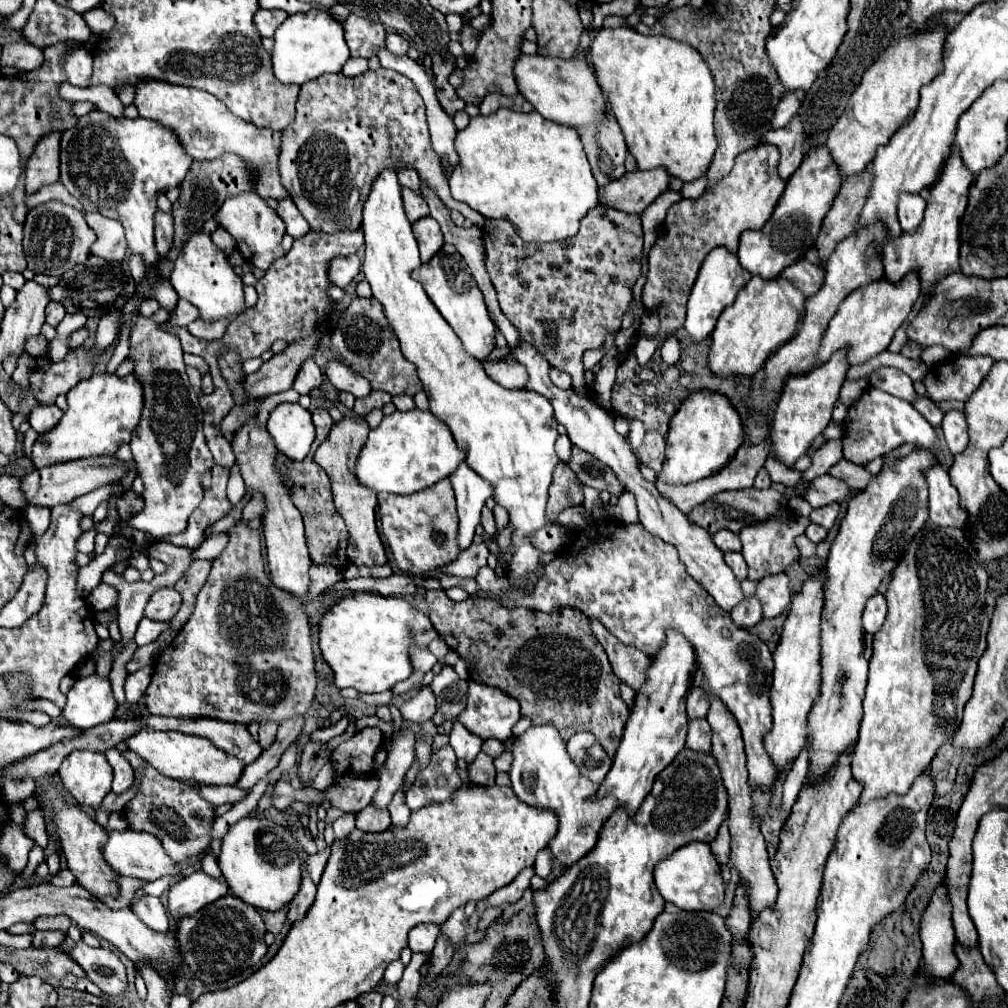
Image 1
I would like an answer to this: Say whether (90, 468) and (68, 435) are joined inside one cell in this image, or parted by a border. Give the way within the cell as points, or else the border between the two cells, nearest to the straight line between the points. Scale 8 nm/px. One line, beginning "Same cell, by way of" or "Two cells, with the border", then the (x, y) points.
Two cells, with the border (36, 468), (39, 469), (47, 466), (55, 466), (55, 464), (58, 463), (72, 462), (76, 459), (114, 456)

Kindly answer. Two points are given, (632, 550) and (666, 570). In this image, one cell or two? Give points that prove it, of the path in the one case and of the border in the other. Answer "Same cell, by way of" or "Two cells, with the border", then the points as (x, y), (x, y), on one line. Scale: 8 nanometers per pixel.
Same cell, by way of (648, 560)

